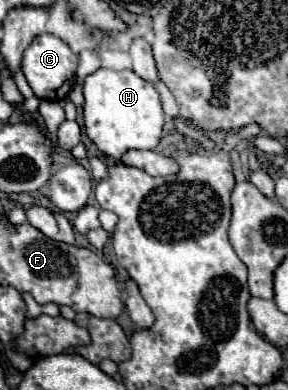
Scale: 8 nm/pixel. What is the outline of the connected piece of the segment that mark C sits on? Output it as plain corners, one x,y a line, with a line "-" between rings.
46,33
46,35
36,37
34,43
24,51
22,73
38,99
56,101
56,99
64,99
68,95
68,91
72,87
70,83
76,75
76,65
78,65
78,57
70,51
70,47
62,39

